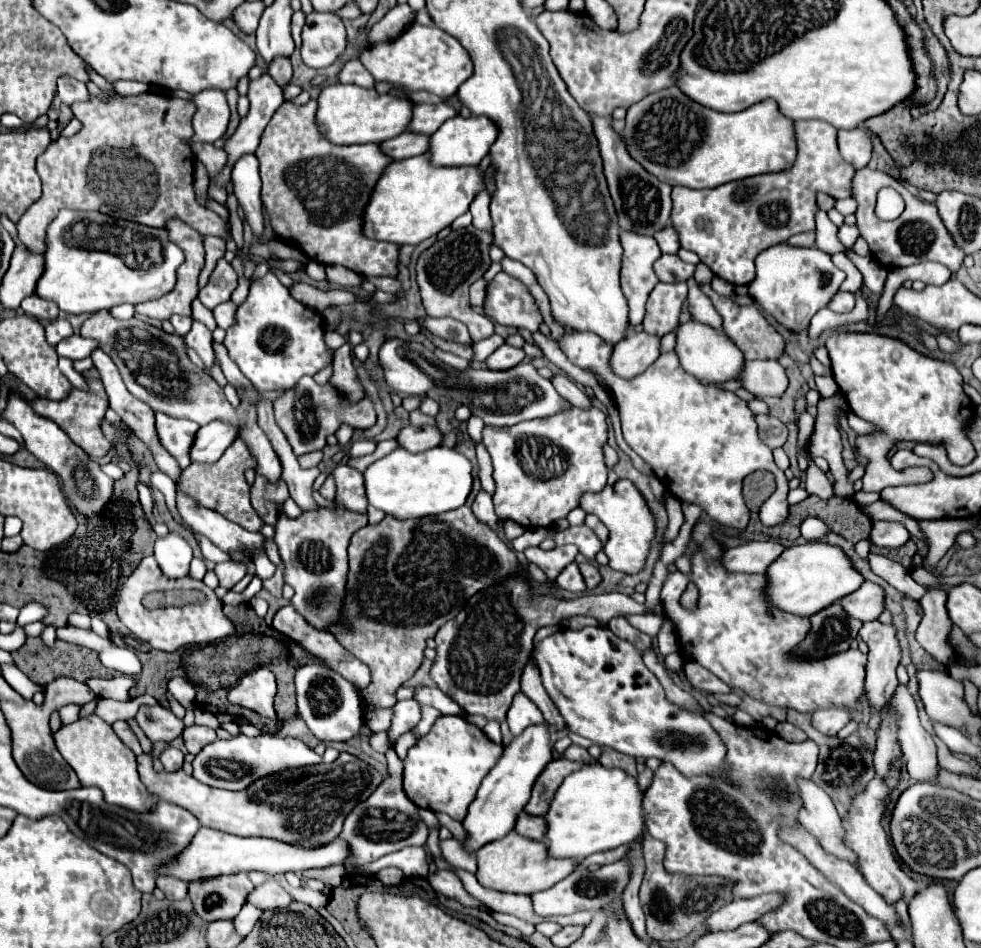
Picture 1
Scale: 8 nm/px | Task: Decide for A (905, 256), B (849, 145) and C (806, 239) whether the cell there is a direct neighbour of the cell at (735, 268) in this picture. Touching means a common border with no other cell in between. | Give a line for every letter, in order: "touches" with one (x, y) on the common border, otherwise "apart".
A: touches (851, 183)
B: touches (840, 153)
C: touches (799, 233)

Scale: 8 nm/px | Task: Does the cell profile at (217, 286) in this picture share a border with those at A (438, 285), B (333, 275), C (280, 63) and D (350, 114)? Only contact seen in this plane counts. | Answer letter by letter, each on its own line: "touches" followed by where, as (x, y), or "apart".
A: apart
B: apart
C: apart
D: apart

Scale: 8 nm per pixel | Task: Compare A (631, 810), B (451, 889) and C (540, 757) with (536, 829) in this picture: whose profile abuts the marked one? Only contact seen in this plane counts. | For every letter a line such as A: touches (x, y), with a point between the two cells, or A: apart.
A: touches (545, 827)
B: apart
C: touches (516, 819)

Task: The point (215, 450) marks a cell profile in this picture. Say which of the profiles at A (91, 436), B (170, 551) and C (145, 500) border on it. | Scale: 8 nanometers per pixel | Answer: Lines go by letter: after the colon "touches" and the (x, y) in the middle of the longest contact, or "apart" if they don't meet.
A: apart
B: apart
C: apart

